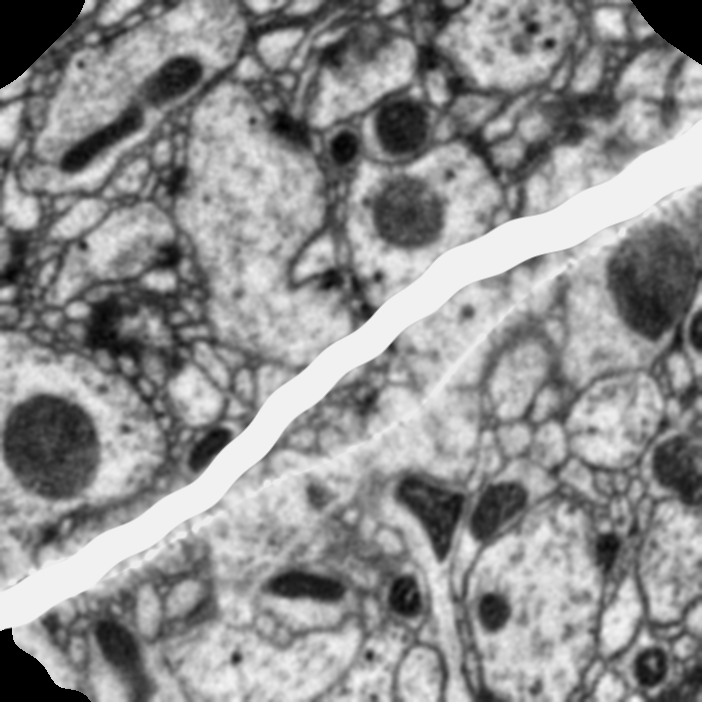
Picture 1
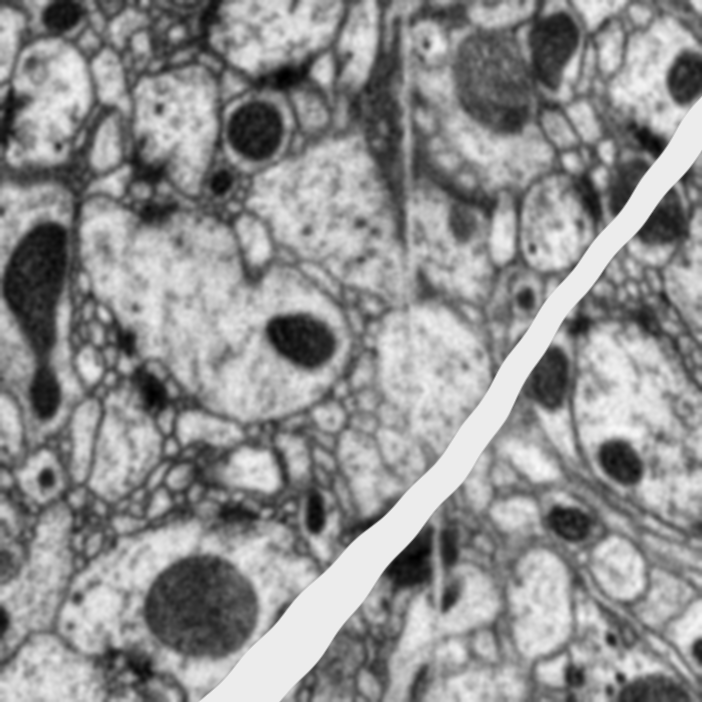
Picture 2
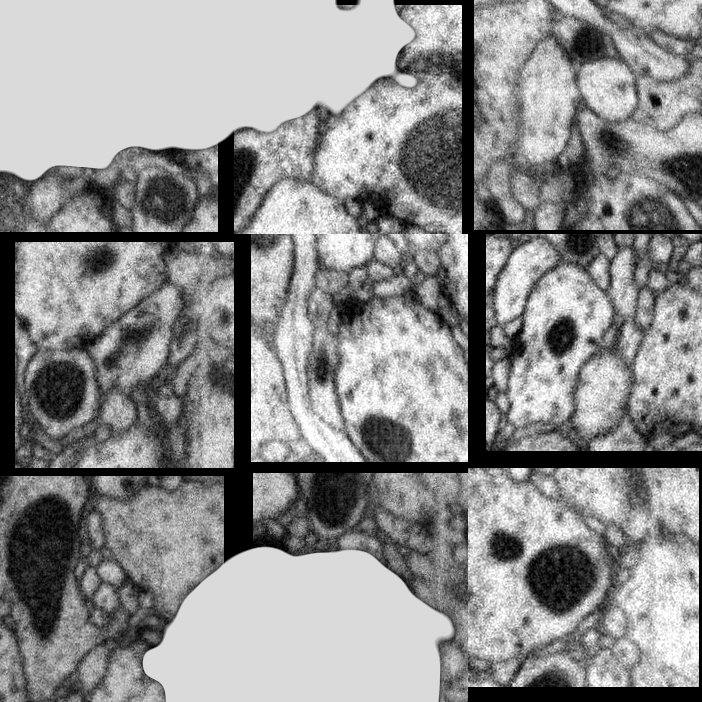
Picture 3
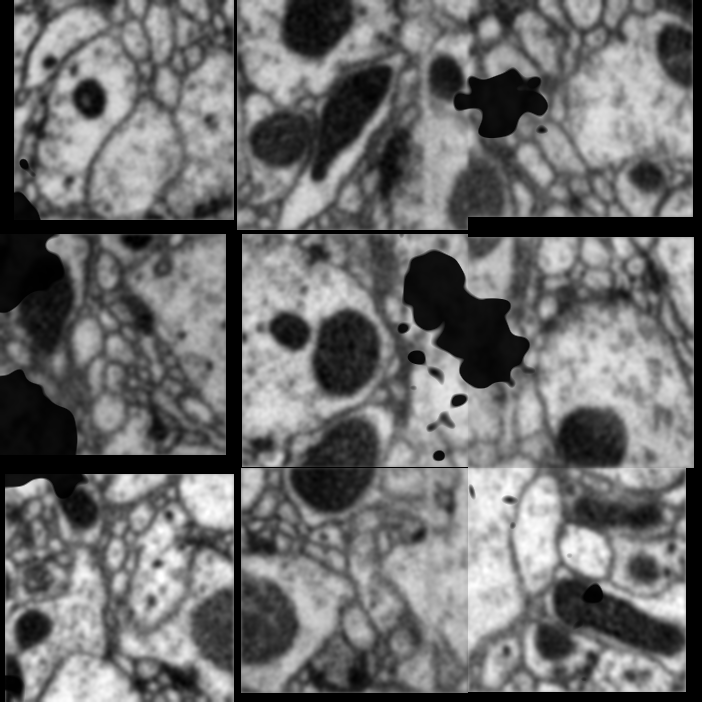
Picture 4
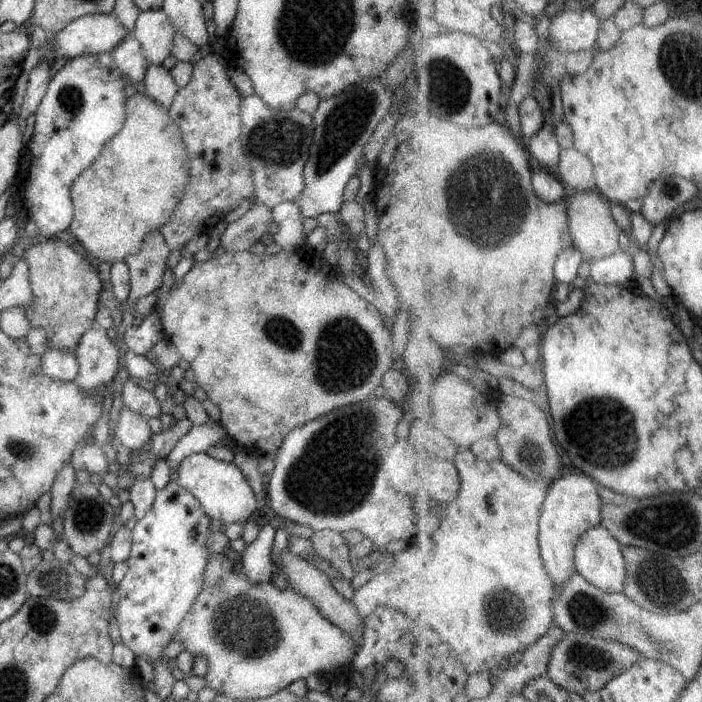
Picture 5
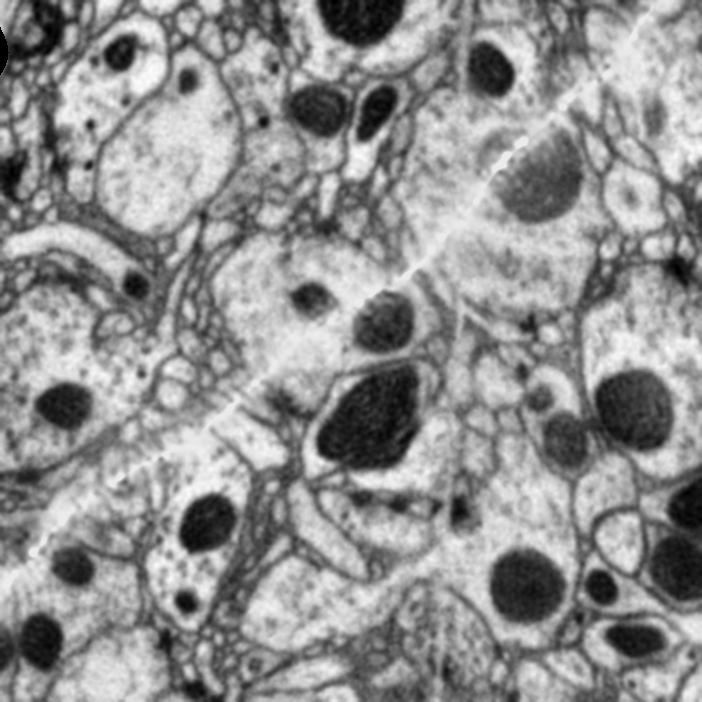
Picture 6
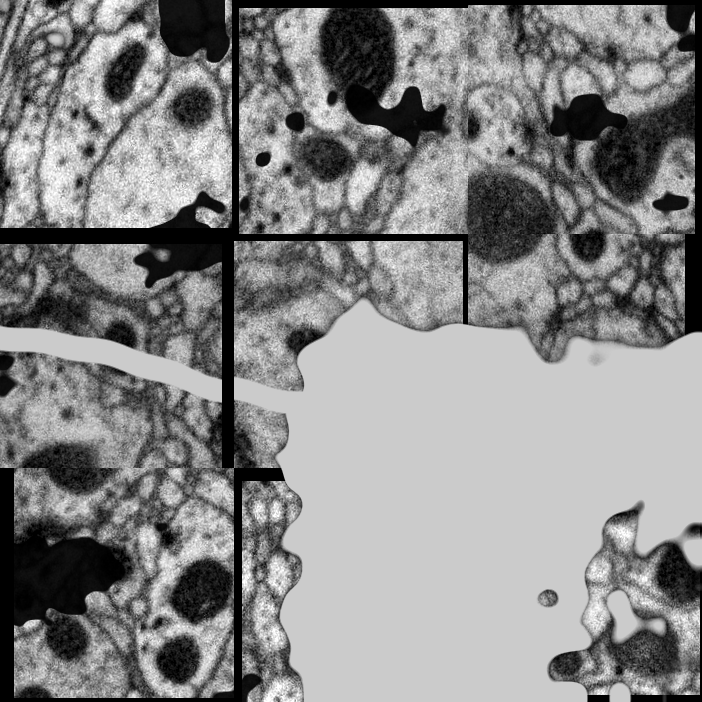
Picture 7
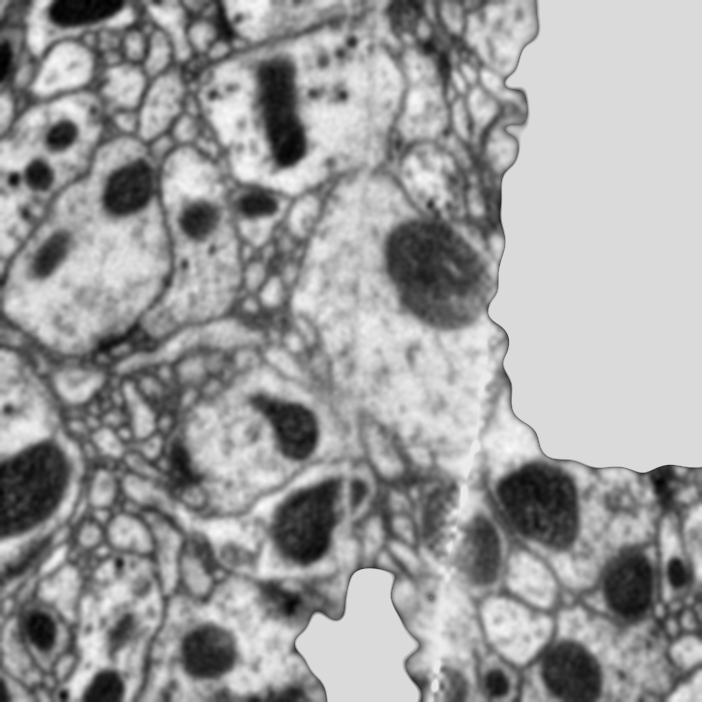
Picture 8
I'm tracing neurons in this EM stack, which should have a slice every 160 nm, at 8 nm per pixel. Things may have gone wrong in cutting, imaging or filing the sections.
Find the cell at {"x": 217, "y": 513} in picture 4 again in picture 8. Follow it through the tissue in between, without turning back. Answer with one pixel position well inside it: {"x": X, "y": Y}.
{"x": 126, "y": 533}

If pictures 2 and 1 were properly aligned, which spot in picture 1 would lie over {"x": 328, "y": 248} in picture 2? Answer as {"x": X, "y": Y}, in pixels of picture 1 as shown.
{"x": 389, "y": 282}

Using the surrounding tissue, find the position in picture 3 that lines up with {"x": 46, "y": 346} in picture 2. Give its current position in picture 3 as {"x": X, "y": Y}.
{"x": 42, "y": 592}

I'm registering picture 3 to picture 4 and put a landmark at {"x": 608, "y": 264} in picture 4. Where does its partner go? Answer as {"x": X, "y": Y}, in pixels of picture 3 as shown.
{"x": 398, "y": 255}

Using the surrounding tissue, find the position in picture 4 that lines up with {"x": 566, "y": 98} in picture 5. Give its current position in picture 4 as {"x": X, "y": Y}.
{"x": 557, "y": 81}

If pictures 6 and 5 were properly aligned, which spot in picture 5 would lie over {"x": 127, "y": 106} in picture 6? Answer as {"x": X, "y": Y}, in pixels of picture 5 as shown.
{"x": 90, "y": 146}

